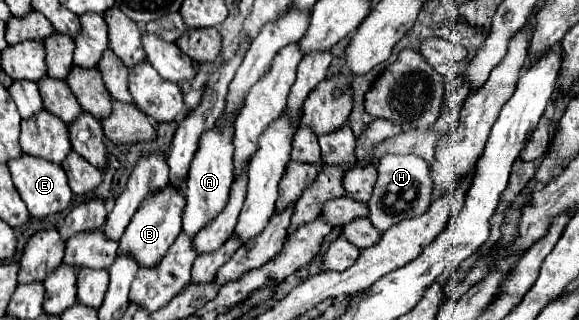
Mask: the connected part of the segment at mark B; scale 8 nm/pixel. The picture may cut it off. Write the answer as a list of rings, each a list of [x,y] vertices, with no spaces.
[[[166,186],[156,198],[148,198],[144,206],[136,212],[136,218],[128,224],[128,230],[118,242],[118,256],[128,254],[132,256],[140,268],[154,268],[164,258],[166,250],[172,246],[176,236],[180,234],[180,210],[184,210],[184,194],[180,190],[172,190],[172,186]]]

